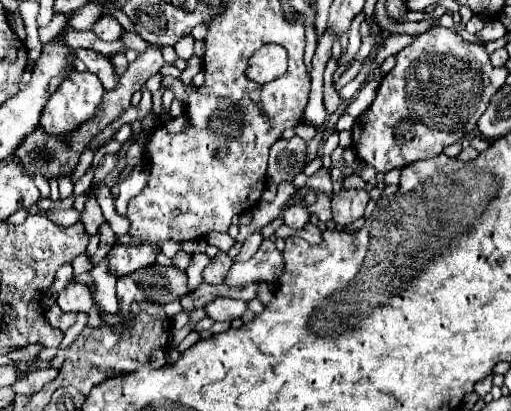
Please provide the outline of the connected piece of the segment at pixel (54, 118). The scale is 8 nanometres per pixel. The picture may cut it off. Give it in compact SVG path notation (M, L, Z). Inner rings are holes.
M72 72L52 94L52 100L48 100L40 116L40 126L52 134L72 132L72 128L92 118L102 96L104 86L92 72Z

